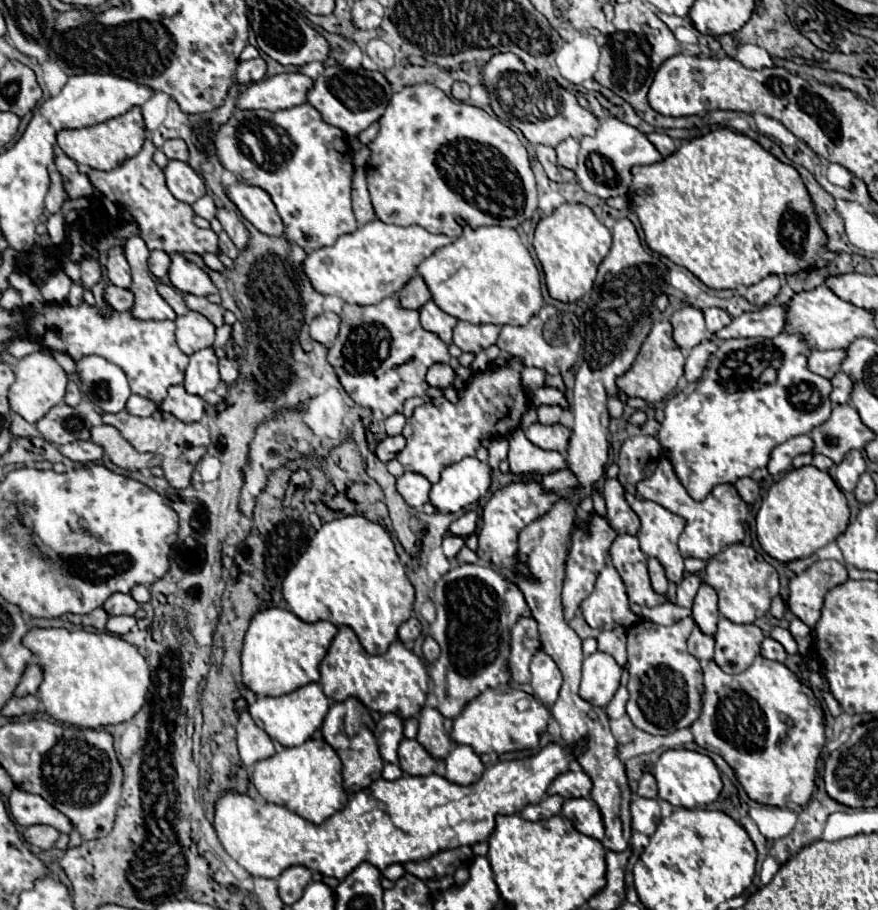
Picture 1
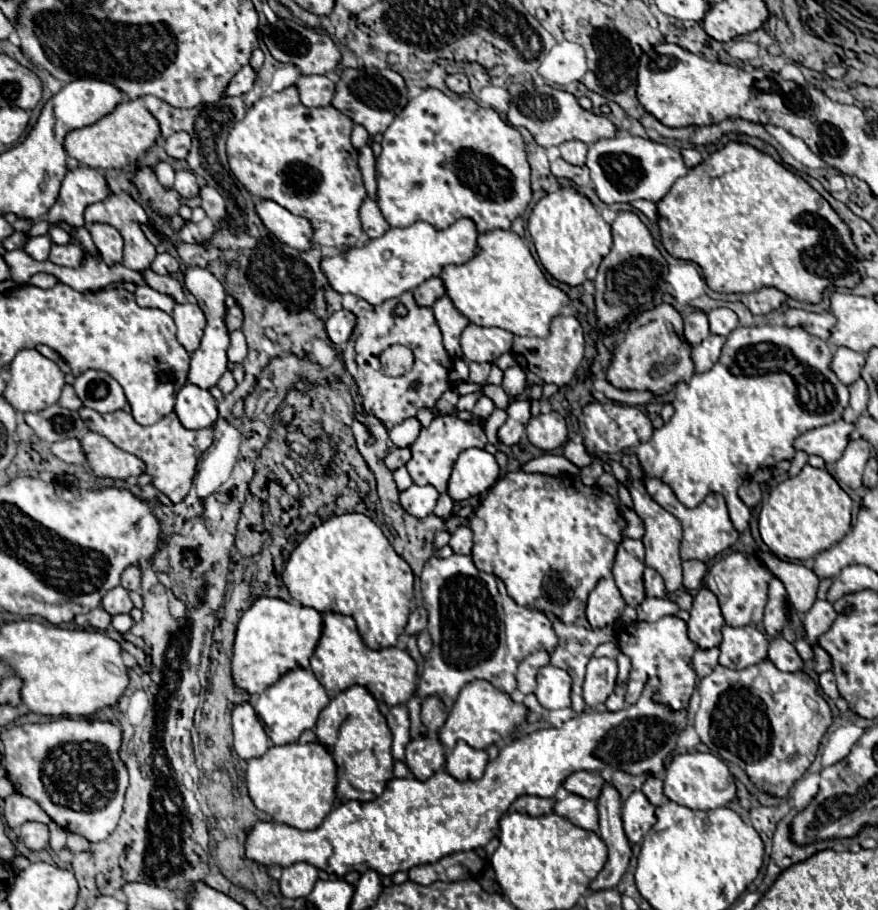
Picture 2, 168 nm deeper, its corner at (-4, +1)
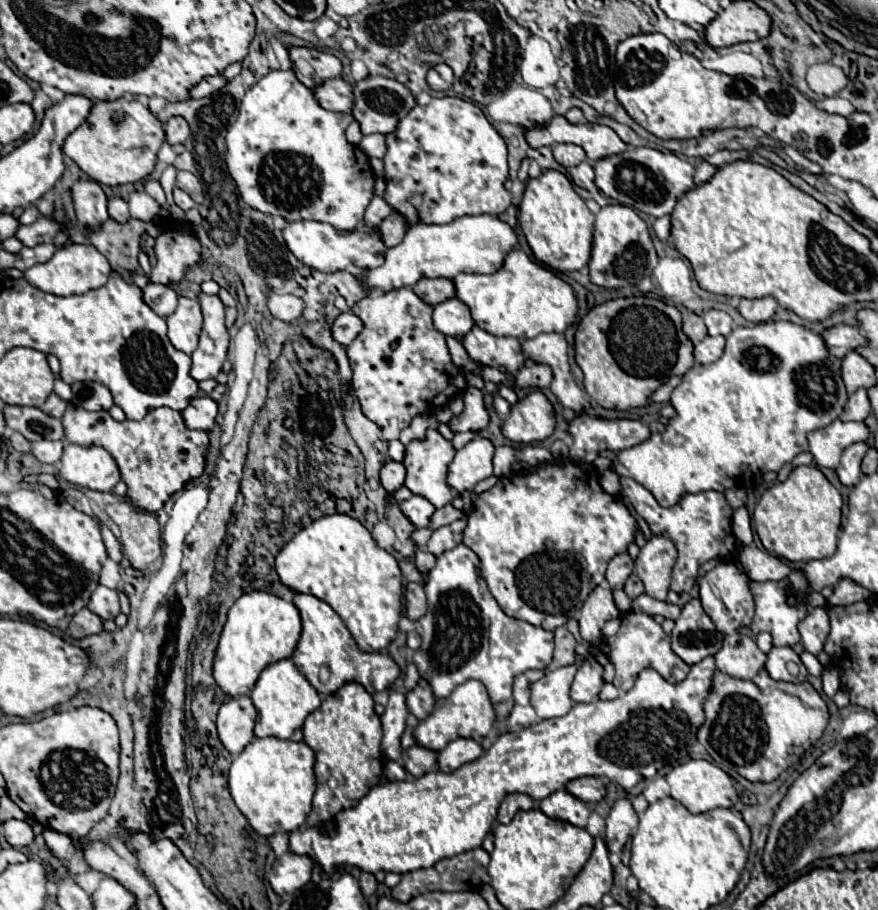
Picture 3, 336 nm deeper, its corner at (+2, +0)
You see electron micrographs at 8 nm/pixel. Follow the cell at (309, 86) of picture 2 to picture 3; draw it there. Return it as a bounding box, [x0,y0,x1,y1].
[313,77,353,113]

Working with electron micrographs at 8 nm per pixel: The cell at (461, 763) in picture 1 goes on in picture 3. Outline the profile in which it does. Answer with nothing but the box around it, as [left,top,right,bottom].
[437,739,483,773]

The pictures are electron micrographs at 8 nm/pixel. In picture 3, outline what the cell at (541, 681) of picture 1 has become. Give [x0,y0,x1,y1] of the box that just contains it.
[531,663,579,719]

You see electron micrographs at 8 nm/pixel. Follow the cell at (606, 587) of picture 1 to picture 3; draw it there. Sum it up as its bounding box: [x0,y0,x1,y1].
[577,587,619,655]

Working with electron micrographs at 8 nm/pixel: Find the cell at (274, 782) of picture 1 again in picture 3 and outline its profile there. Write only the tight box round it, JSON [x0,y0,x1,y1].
[229,737,315,835]

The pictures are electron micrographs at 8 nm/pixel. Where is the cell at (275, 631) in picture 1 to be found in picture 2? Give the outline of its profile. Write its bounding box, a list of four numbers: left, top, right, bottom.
[233,598,321,694]

